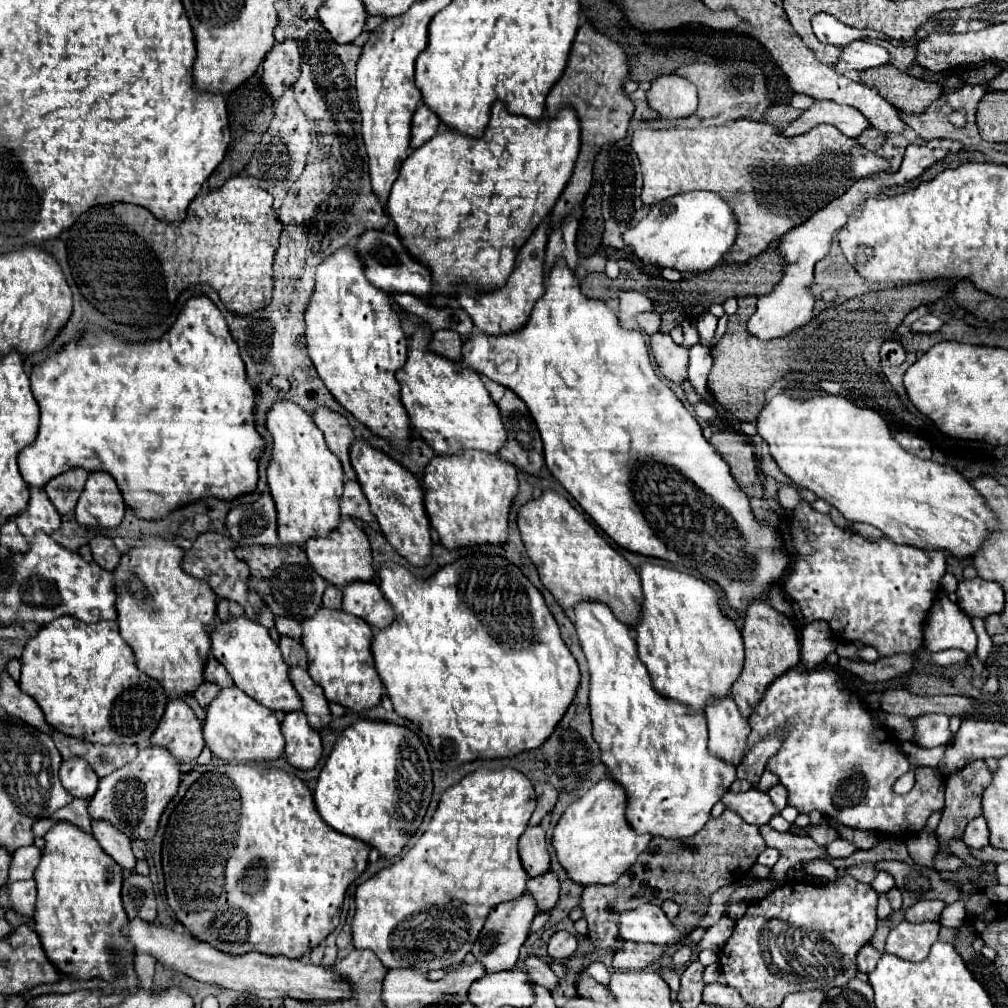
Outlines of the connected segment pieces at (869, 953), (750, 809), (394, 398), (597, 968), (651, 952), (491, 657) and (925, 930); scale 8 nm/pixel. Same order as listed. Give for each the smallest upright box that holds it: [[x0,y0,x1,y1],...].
[[857,944,883,972],[723,788,779,826],[305,248,411,452],[585,962,611,986],[611,942,665,970],[373,552,581,766],[887,920,939,962]]

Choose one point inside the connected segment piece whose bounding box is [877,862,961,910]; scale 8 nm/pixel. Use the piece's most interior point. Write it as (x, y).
(916, 883)

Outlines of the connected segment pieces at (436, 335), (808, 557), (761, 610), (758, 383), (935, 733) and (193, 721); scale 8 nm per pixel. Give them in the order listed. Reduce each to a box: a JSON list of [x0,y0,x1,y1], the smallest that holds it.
[[429,330,461,360],[773,504,945,656],[731,600,801,718],[709,282,945,422],[913,714,953,748],[149,700,205,764]]

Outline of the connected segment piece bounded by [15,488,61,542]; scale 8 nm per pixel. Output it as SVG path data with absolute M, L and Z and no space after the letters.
M31 488L29 506L23 514L19 514L15 518L15 522L19 526L19 532L27 538L27 542L33 542L35 532L53 534L61 524L61 516L55 510L55 506L51 504L51 500L47 498L45 490Z

